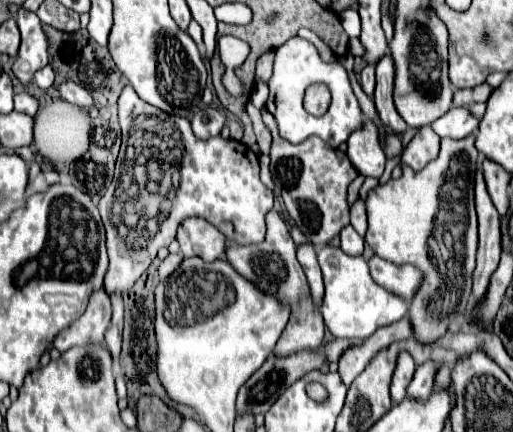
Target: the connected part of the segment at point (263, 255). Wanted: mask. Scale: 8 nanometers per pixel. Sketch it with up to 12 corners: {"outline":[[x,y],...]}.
{"outline":[[278,211],[266,239],[228,245],[226,261],[290,307],[274,355],[316,351],[324,323]]}

